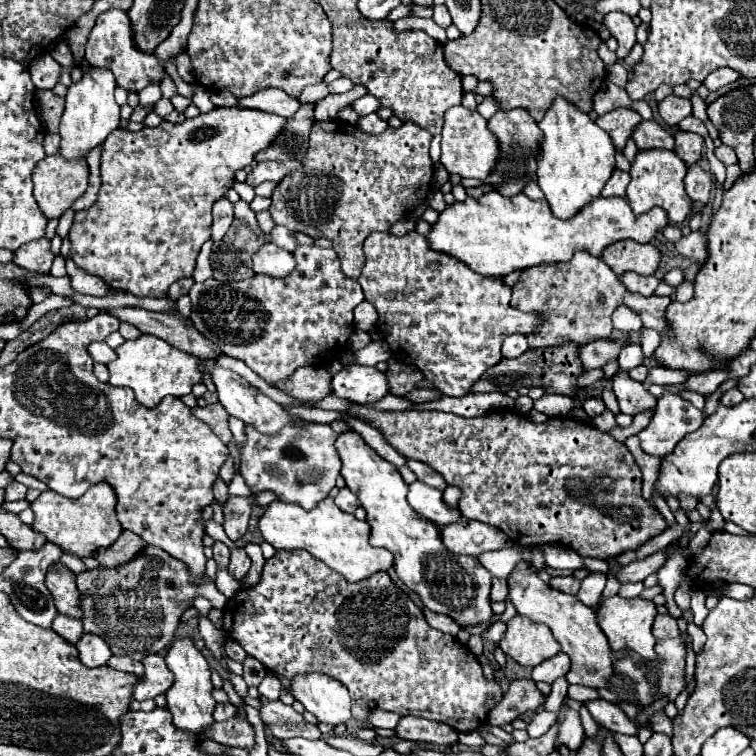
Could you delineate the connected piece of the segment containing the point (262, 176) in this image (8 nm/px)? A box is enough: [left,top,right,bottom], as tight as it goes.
[246,161,302,187]

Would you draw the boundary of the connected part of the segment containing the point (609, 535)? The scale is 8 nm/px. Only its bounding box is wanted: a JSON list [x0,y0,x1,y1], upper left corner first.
[350,405,668,559]

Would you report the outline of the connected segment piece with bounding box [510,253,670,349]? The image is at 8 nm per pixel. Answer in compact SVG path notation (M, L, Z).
M576 253L566 263L540 265L522 271L520 279L512 287L510 305L514 305L514 309L518 307L518 311L524 313L530 311L544 315L538 329L526 335L530 349L556 347L564 343L576 343L582 347L596 339L608 339L612 333L612 313L620 305L626 305L628 309L638 313L644 327L664 335L668 333L664 311L670 305L670 297L642 297L638 293L630 293L612 273L612 269L606 267L600 257L590 257L590 253Z

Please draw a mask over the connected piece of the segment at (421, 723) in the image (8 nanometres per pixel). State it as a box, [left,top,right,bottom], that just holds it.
[396,717,458,745]

